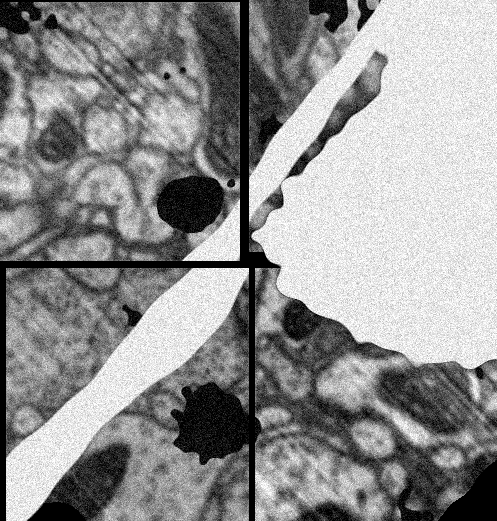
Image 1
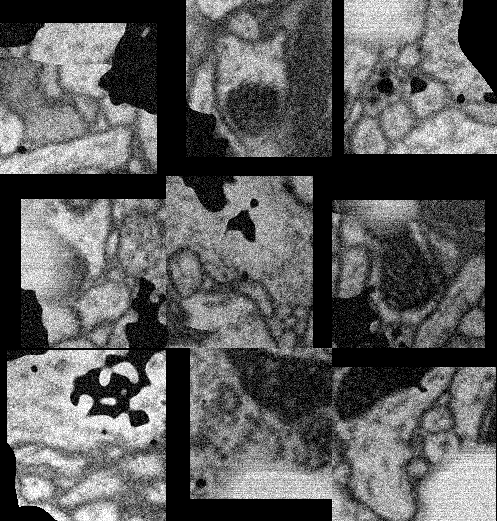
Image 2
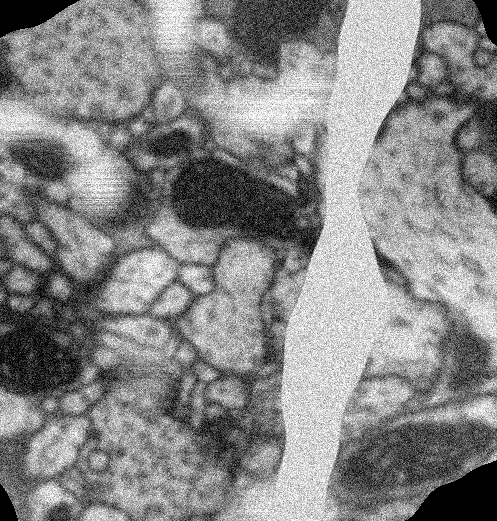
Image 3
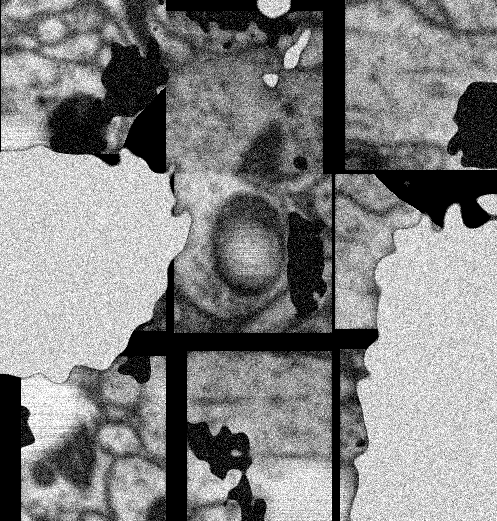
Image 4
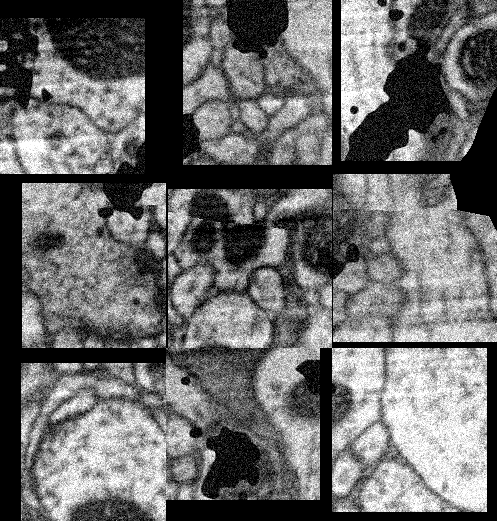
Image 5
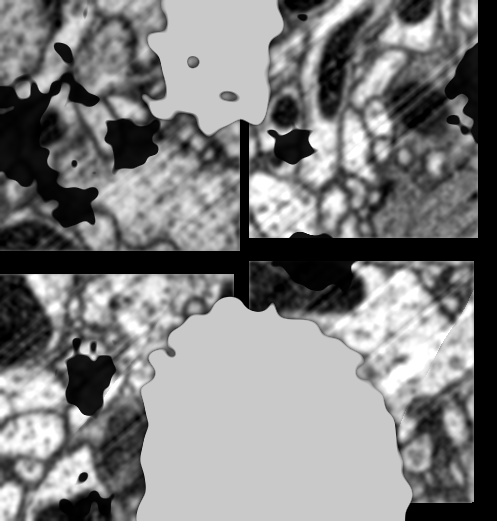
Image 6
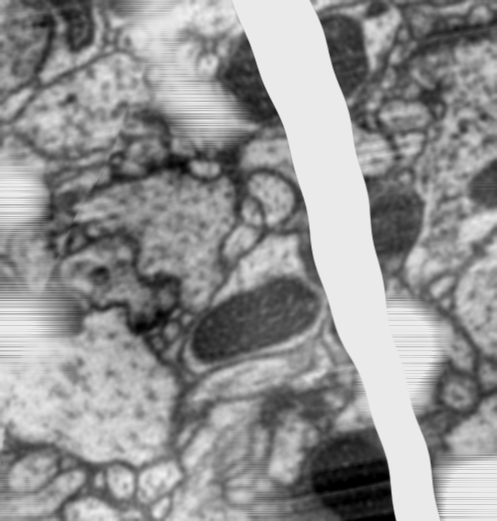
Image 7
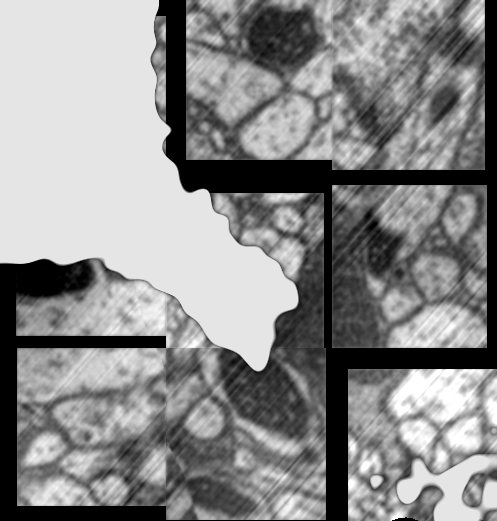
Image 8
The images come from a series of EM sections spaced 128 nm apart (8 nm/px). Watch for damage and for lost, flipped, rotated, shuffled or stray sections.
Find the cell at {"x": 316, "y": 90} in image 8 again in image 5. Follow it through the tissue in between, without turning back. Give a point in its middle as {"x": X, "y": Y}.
{"x": 212, "y": 121}

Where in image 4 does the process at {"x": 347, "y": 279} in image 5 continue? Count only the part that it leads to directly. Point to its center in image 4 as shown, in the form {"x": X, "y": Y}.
{"x": 120, "y": 384}

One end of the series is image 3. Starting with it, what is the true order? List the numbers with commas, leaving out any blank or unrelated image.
3, 7, 6, 2, 8, 1, 5, 4

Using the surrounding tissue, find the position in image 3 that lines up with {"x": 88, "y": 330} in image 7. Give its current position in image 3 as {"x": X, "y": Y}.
{"x": 460, "y": 317}

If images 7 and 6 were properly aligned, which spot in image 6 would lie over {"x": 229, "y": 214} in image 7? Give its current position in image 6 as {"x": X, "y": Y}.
{"x": 0, "y": 462}

